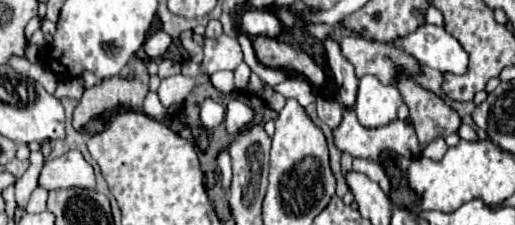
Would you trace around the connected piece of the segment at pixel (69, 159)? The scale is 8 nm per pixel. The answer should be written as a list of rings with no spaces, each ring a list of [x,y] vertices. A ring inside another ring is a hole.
[[[68,151],[62,157],[46,161],[42,173],[38,177],[38,185],[52,191],[52,189],[68,189],[68,187],[82,187],[94,189],[96,177],[94,169],[80,151]]]

